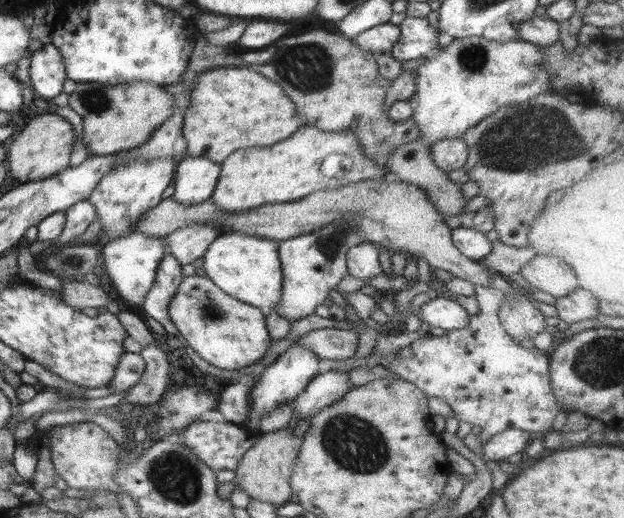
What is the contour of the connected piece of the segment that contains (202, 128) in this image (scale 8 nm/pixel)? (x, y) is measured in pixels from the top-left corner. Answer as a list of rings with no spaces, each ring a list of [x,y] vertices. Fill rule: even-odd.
[[[214,68],[208,72],[205,70],[197,75],[189,92],[190,106],[183,113],[182,126],[182,135],[186,138],[189,156],[206,156],[212,162],[224,162],[232,152],[240,148],[272,146],[284,138],[290,138],[304,124],[304,118],[296,112],[292,100],[282,92],[282,88],[276,82],[246,68]]]

